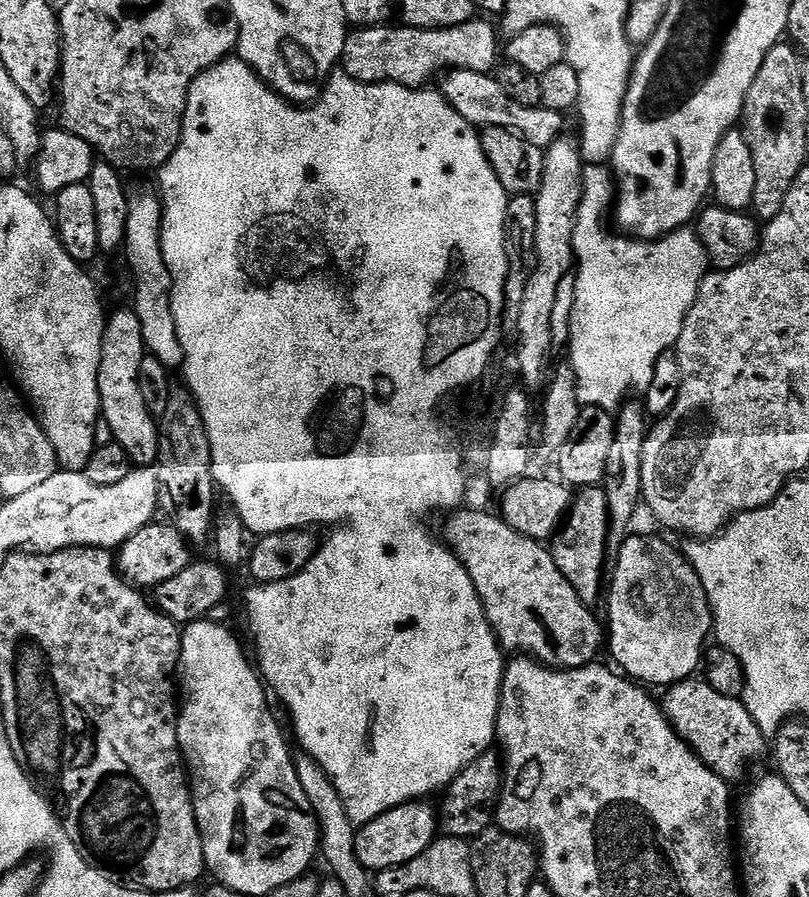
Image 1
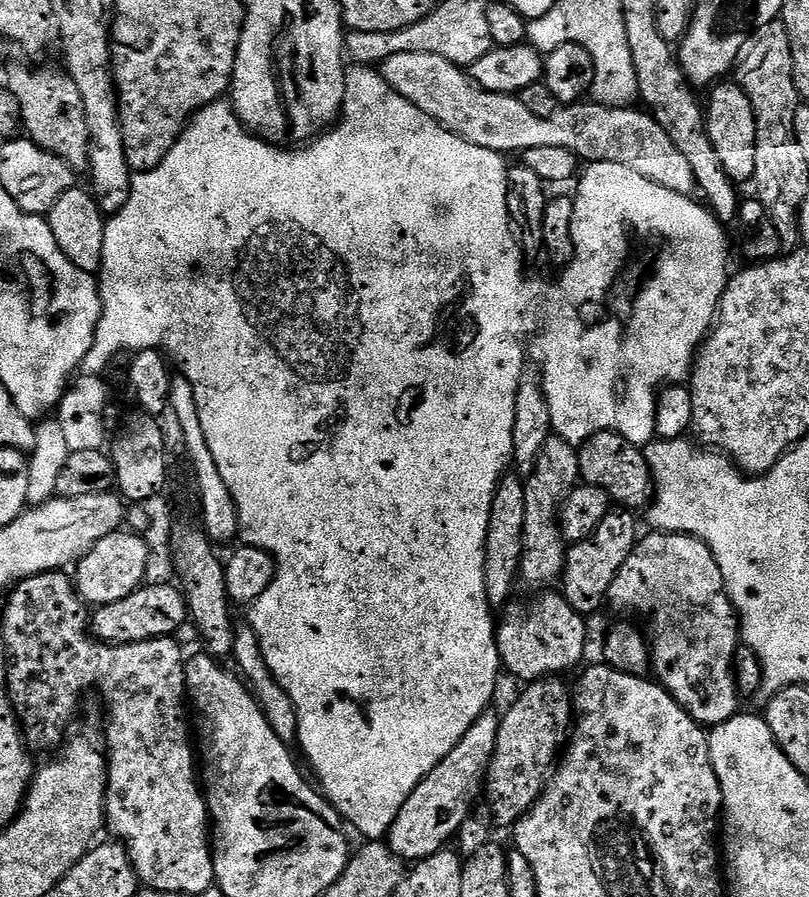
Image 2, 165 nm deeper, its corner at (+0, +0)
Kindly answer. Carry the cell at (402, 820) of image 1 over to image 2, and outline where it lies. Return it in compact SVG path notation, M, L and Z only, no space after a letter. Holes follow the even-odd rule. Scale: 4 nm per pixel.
M489 710L476 719L474 726L466 730L462 742L458 742L458 746L454 746L454 750L450 750L450 754L418 782L402 810L398 810L398 818L394 818L390 826L386 843L401 860L415 862L430 858L441 851L447 845L444 843L451 841L469 819L471 812L468 811L475 806L476 800L478 804L481 799L484 777L496 749L500 716L494 712Z

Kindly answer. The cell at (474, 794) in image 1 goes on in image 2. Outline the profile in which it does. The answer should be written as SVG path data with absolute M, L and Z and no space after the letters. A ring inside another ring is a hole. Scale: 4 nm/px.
M545 678L534 680L528 688L500 716L496 749L488 766L488 774L484 777L482 789L483 803L488 803L492 811L491 819L505 830L511 829L534 806L534 802L544 792L544 785L550 779L550 773L558 760L562 745L569 739L570 729L574 724L574 692L571 687L563 684L560 678Z

